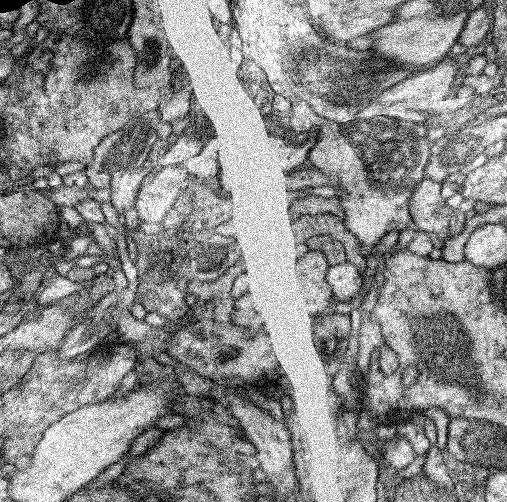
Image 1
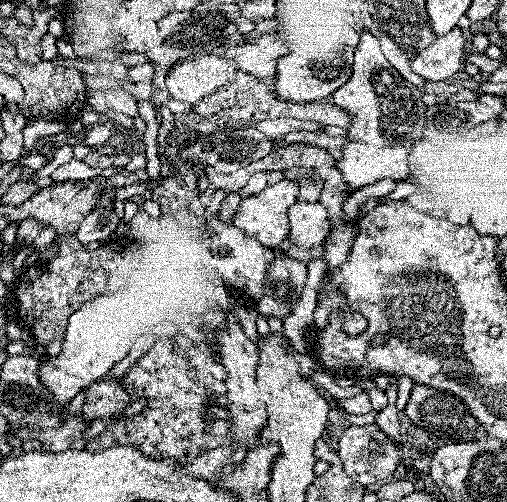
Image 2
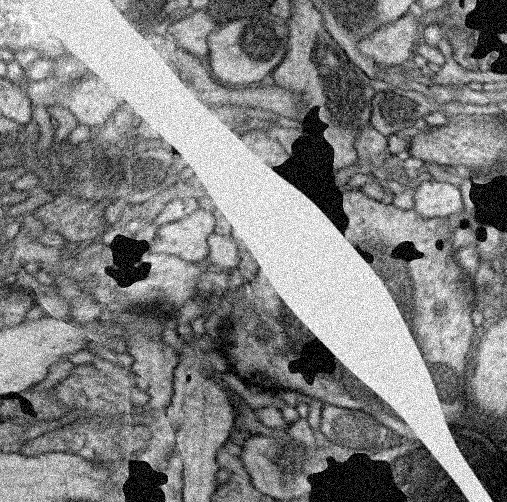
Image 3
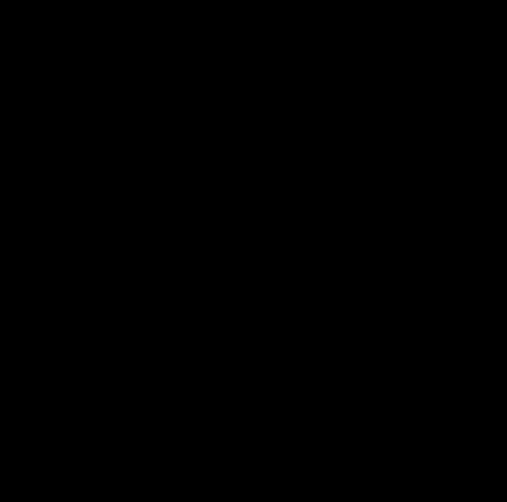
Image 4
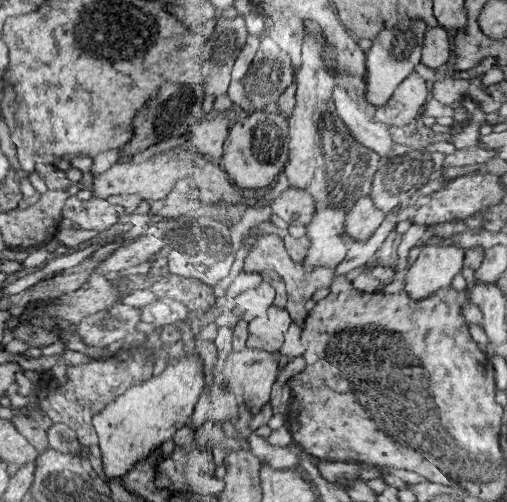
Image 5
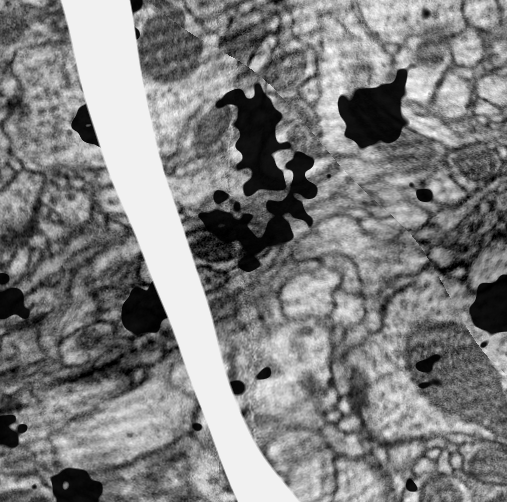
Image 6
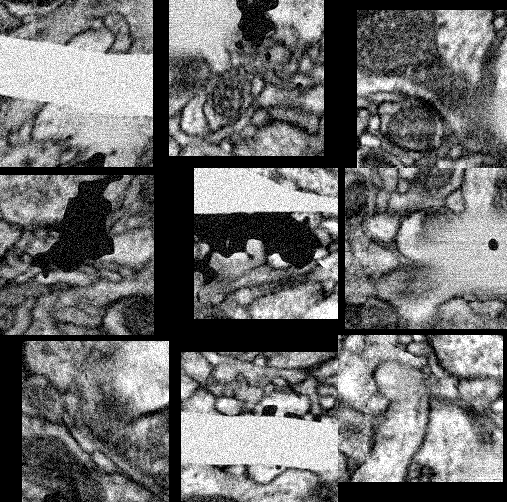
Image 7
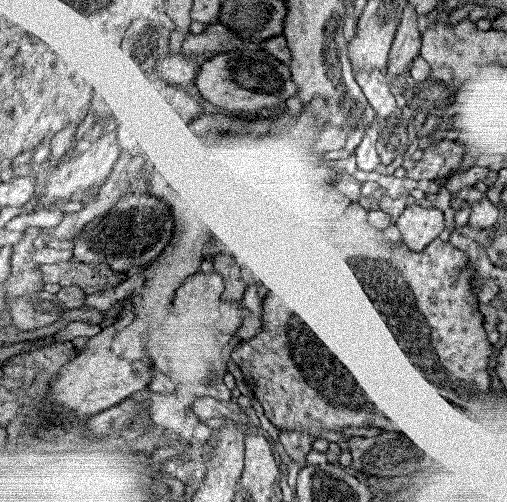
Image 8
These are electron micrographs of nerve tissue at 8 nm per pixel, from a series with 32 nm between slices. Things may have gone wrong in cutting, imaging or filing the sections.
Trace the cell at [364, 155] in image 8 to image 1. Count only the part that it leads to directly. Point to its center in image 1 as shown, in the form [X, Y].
[430, 214]

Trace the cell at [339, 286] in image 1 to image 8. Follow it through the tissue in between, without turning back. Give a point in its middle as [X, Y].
[231, 317]

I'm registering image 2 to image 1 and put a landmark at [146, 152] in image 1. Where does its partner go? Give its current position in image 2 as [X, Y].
[221, 39]

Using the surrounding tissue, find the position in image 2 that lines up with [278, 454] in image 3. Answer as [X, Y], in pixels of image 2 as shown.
[366, 440]

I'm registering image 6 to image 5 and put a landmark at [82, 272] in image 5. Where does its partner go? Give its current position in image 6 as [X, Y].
[65, 282]

